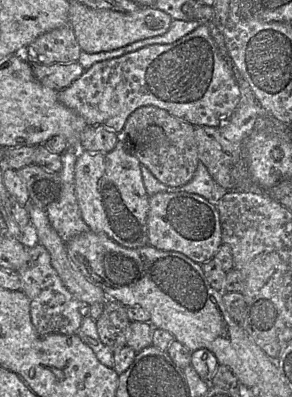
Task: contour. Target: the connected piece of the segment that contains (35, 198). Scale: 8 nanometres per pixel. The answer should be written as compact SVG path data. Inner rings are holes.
M35 163L17 170L17 173L27 186L30 205L45 209L59 199L62 191L59 173L47 171Z

